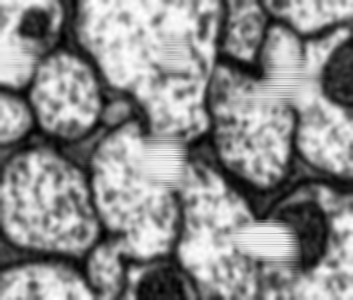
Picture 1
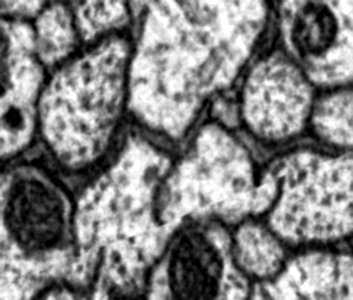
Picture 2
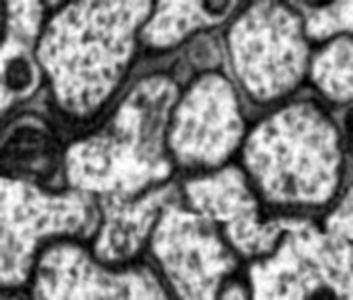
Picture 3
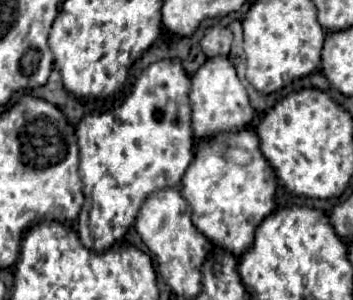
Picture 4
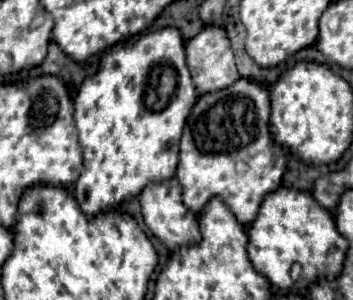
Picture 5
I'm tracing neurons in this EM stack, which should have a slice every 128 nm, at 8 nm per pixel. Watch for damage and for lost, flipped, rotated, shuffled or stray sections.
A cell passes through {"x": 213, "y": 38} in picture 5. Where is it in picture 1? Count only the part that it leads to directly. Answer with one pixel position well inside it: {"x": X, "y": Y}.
{"x": 135, "y": 191}

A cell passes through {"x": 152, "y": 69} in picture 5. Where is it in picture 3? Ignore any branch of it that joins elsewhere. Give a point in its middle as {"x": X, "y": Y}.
{"x": 105, "y": 171}

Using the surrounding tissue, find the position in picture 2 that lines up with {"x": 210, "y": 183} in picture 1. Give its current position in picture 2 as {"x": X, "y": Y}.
{"x": 125, "y": 179}

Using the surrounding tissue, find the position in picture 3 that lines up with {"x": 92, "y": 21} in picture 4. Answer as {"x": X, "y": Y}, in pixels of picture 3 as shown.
{"x": 78, "y": 19}

